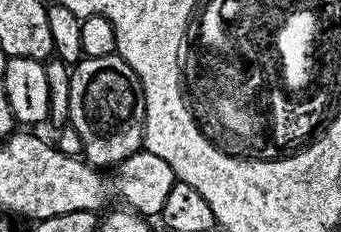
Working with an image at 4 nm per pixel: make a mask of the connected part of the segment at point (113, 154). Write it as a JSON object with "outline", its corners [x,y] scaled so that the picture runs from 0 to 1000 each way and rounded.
{"outline":[[[346,228],[279,250],[243,246],[205,306],[202,539],[223,552],[240,608],[249,694],[279,724],[343,720],[349,698],[419,642],[428,453],[399,310]]]}

